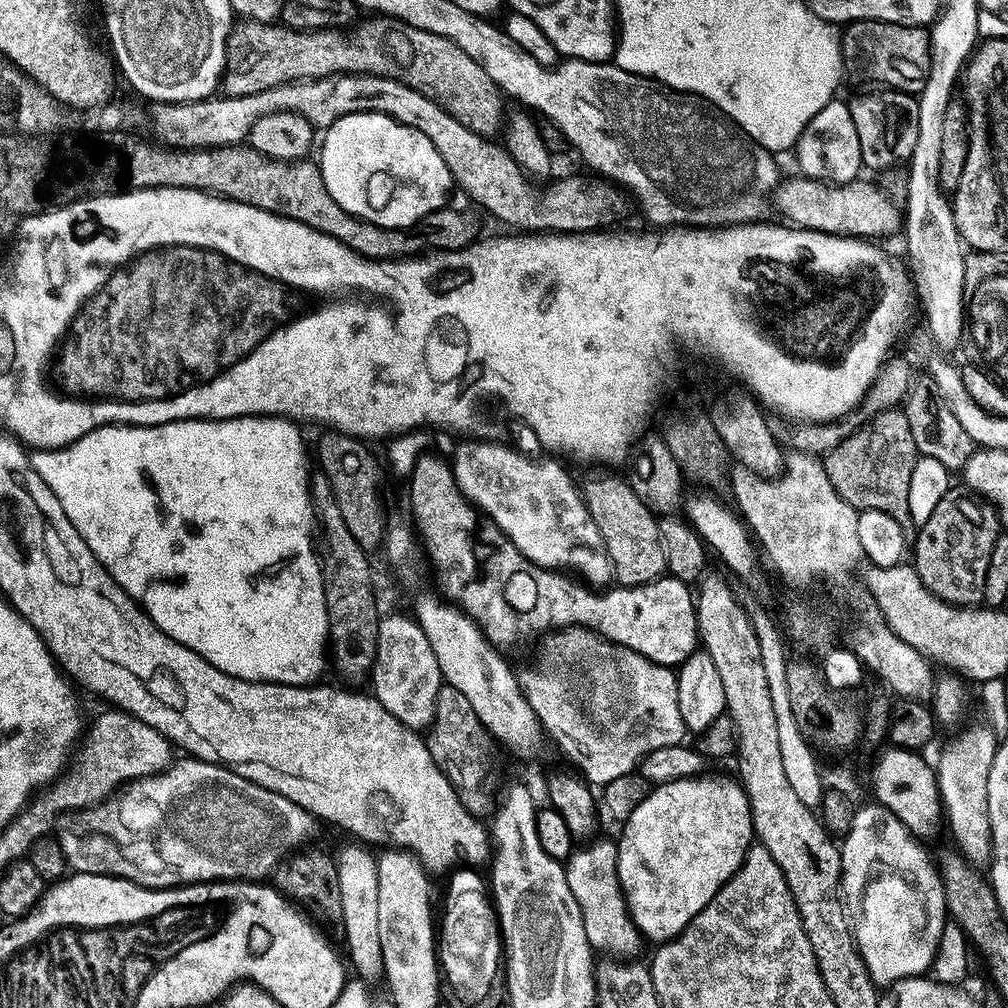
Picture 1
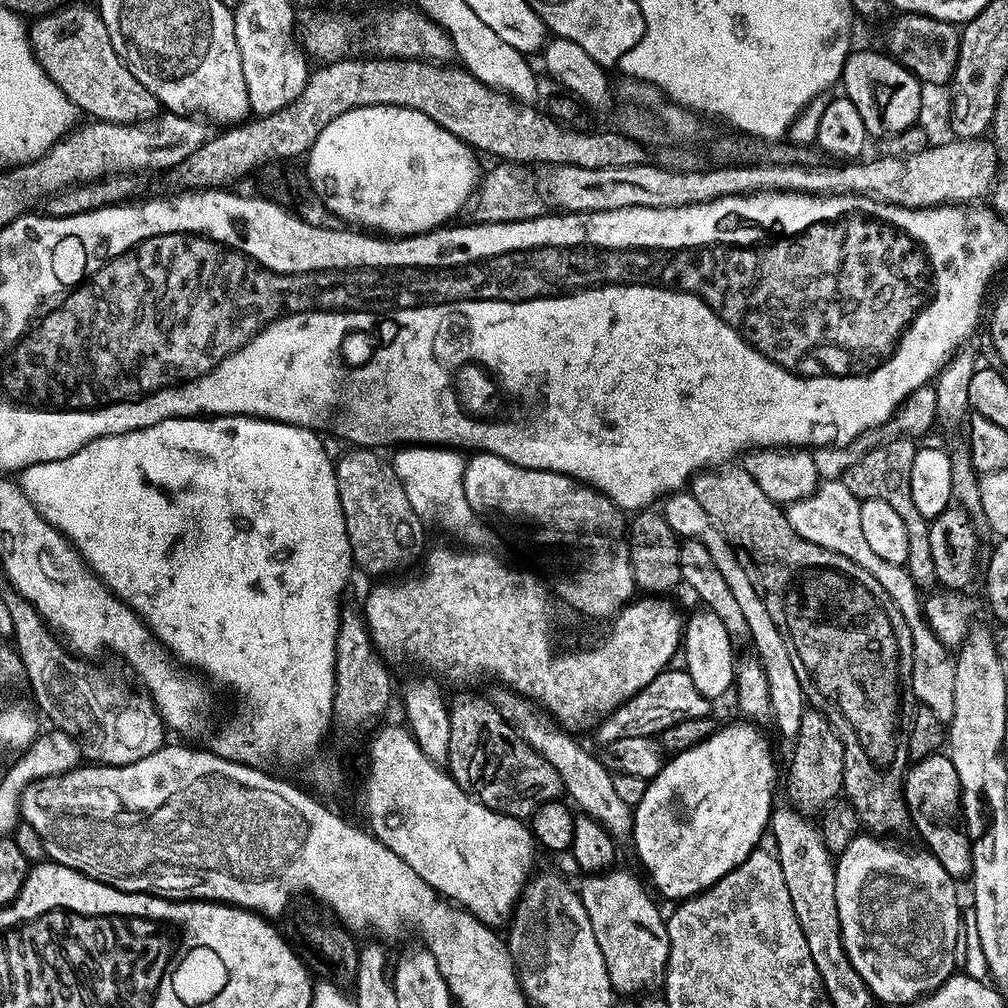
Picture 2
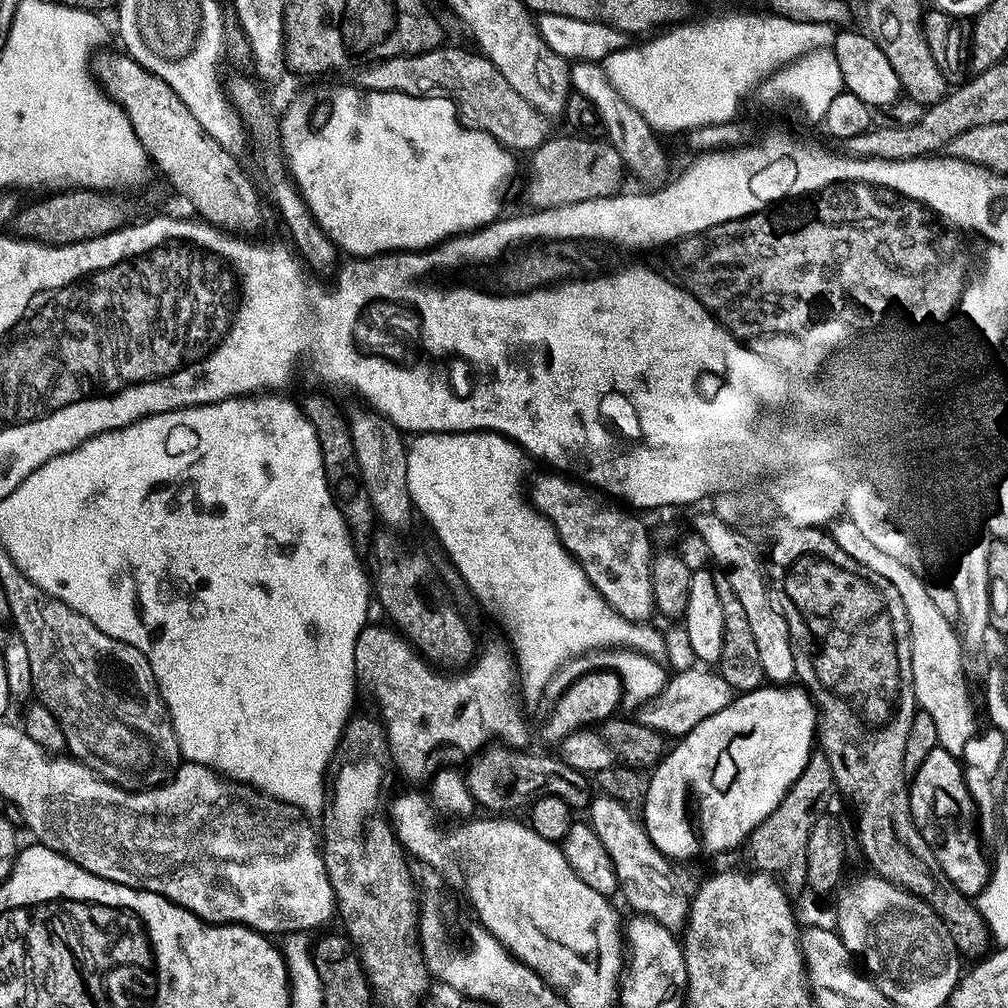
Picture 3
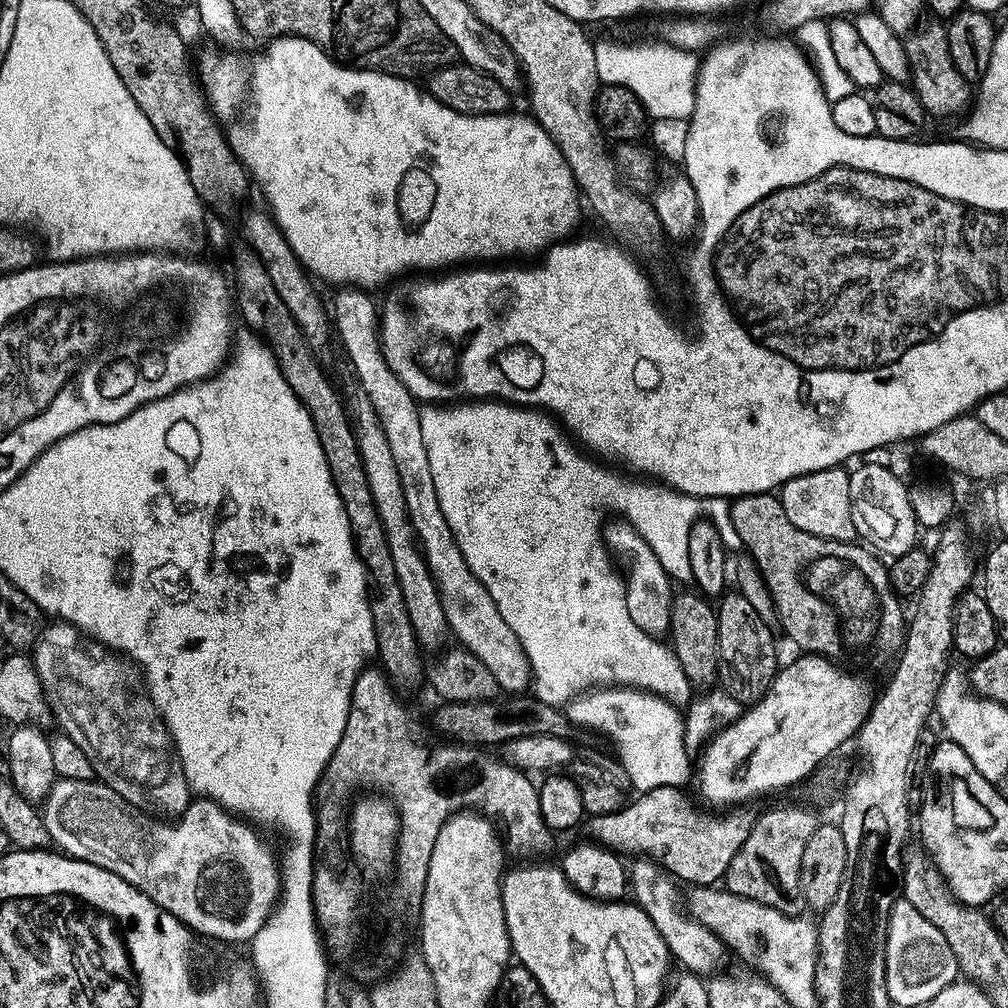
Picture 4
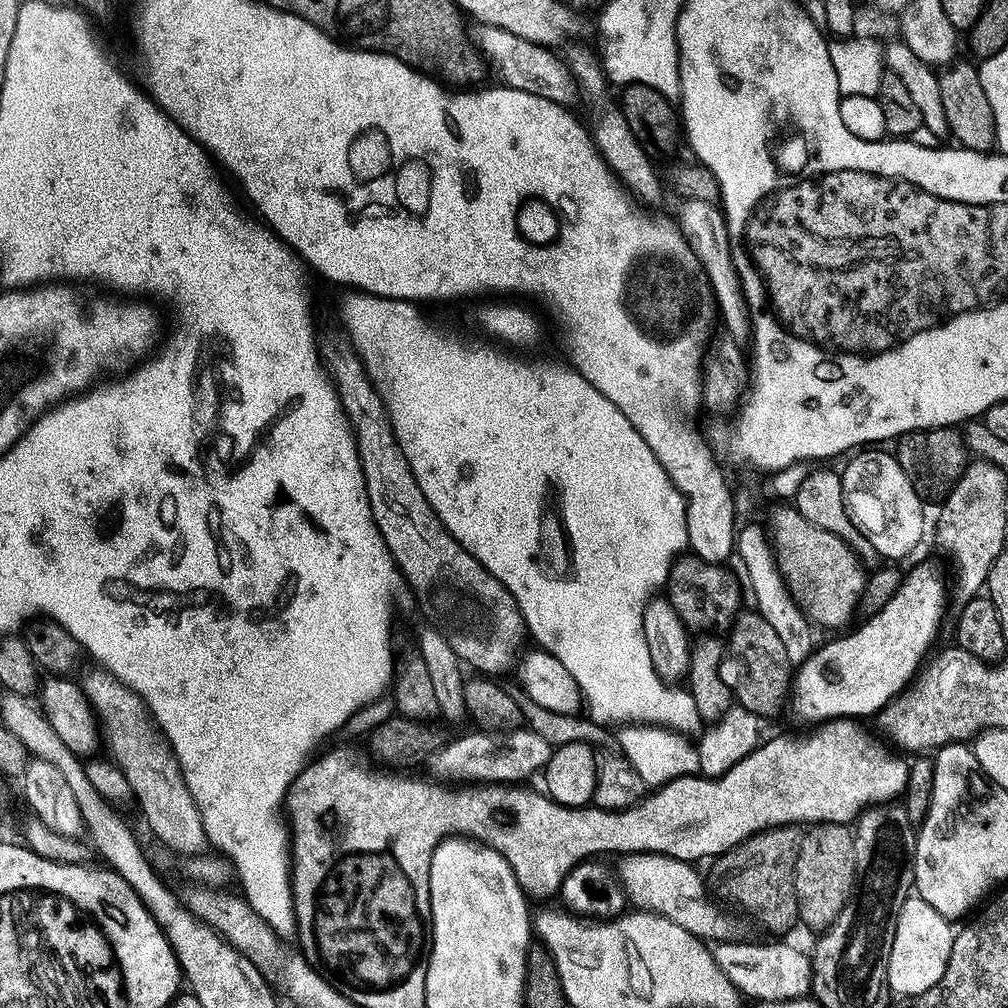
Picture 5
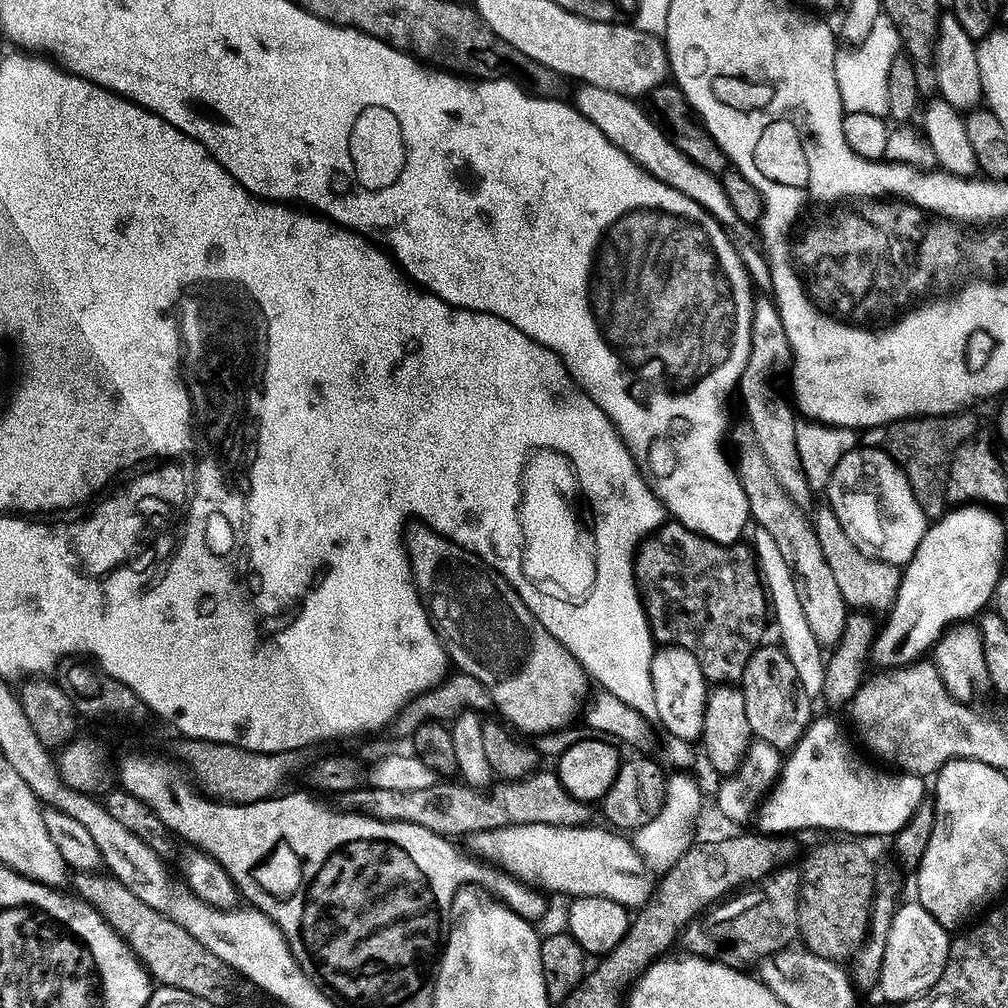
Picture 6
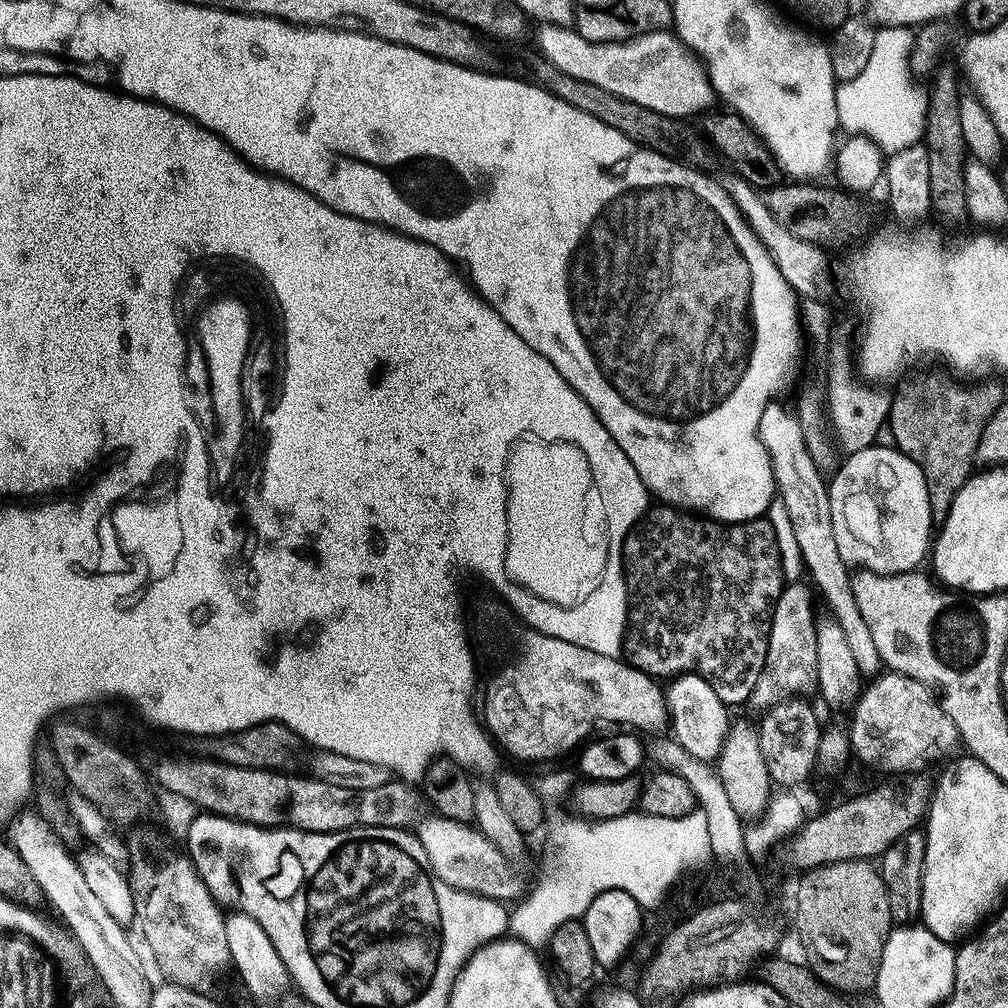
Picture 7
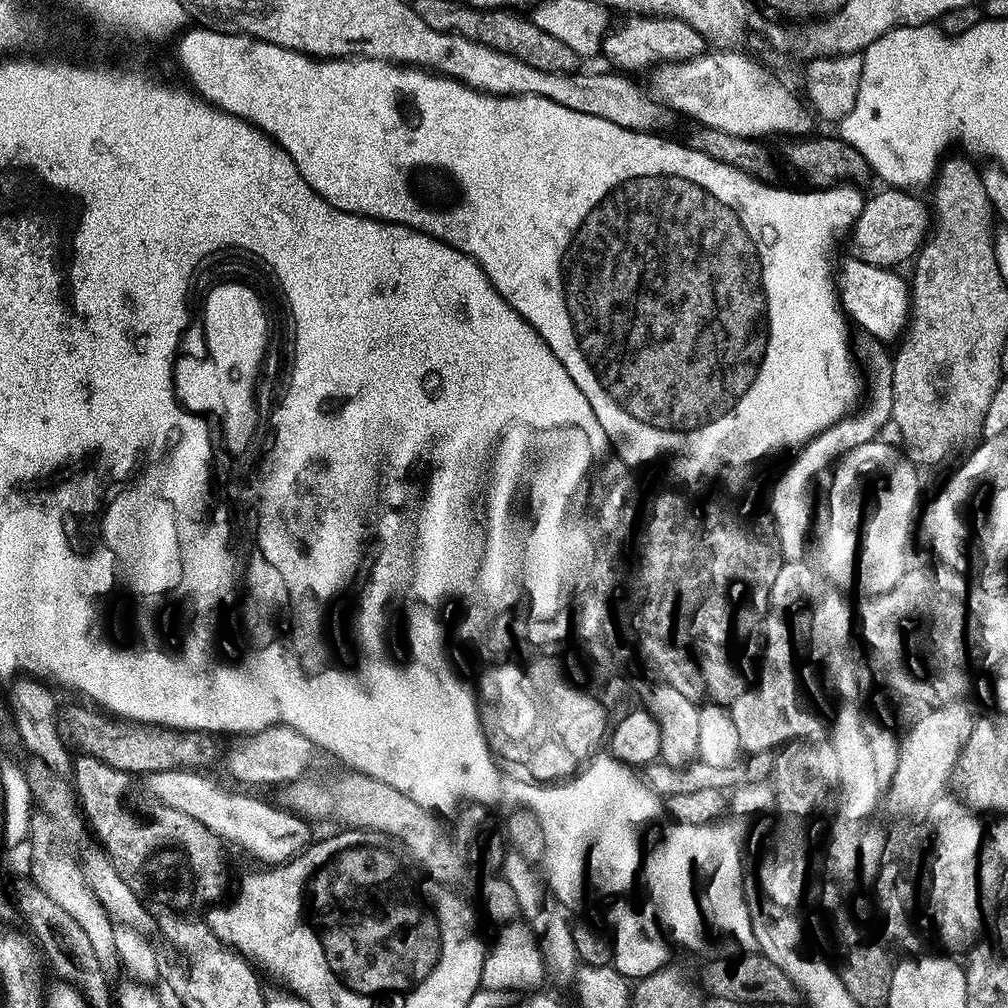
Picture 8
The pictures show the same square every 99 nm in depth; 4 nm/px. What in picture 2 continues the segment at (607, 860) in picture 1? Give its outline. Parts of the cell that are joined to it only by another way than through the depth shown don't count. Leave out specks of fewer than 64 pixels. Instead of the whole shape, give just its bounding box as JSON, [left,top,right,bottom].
[578,867,668,994]

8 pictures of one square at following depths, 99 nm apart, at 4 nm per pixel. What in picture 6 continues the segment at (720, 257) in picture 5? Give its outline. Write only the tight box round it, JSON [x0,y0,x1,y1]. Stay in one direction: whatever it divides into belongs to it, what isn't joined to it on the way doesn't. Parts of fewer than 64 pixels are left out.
[740,295,814,508]

